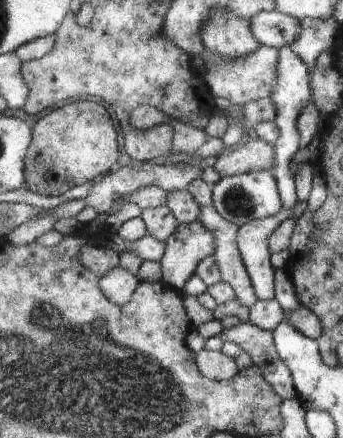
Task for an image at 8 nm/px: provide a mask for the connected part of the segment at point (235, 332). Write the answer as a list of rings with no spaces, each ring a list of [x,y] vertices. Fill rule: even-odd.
[[[251,322],[225,329],[221,336],[224,341],[233,341],[250,352],[265,380],[283,400],[297,397],[293,375],[287,363],[280,357],[274,341],[273,331],[266,331]]]

